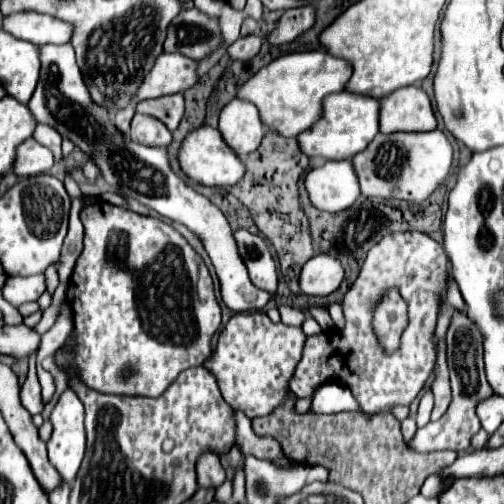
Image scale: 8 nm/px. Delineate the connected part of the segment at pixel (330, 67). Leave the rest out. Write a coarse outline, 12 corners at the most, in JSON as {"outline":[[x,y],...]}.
{"outline":[[324,50],[260,68],[236,98],[266,128],[296,138],[352,68]]}

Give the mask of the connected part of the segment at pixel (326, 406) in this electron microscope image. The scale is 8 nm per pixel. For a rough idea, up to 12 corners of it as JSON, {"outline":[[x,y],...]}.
{"outline":[[328,382],[316,392],[310,410],[334,414],[362,412],[344,384]]}

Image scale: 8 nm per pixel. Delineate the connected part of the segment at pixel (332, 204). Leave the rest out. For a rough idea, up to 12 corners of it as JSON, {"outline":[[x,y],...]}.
{"outline":[[350,160],[312,168],[304,186],[314,208],[340,212],[360,184]]}

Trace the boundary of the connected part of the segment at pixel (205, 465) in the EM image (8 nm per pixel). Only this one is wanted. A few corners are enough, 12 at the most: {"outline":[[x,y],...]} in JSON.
{"outline":[[212,452],[200,456],[198,486],[216,488],[224,482],[224,468]]}

